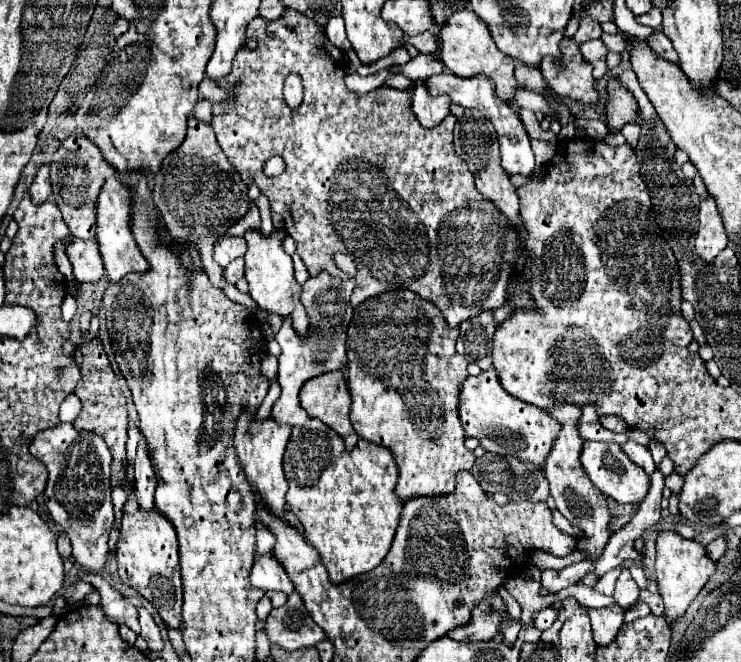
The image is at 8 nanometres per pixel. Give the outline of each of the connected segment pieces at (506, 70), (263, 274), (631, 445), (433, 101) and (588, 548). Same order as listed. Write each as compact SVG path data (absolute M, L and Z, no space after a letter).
M469 9L455 11L443 23L439 39L441 39L439 59L443 61L443 65L449 71L453 71L459 77L473 77L477 73L483 73L483 75L487 75L489 79L495 81L497 95L499 95L501 101L509 101L513 97L515 89L519 87L515 77L513 77L515 61L509 55L505 55L503 51L497 49L497 45L491 41L491 35L487 33L487 25L483 25L483 21L479 21L479 17L475 17L475 13L471 13Z
M247 229L245 231L245 241L249 245L247 255L245 255L245 279L249 283L249 295L259 303L261 309L267 309L271 313L277 313L281 317L291 315L295 331L301 337L307 337L309 321L307 321L307 311L301 305L301 285L295 281L293 275L293 261L283 249L283 239L285 231L277 229L271 235L265 235L259 229Z
M627 441L627 443L623 445L623 451L631 457L631 461L635 461L639 467L643 467L649 477L655 473L657 467L655 467L655 461L653 461L653 457L651 457L649 447L639 445L639 443L635 443L635 441Z
M425 79L415 81L413 113L417 115L417 119L423 127L431 127L431 125L437 125L439 121L443 121L443 117L449 115L449 105L451 105L451 99L447 95L433 97L429 93Z
M555 405L553 409L549 409L551 415L555 415L555 419L559 419L563 423L563 429L559 433L559 437L555 439L551 457L547 459L545 465L545 477L549 481L551 487L551 497L557 503L557 509L563 513L563 517L577 527L579 531L583 531L583 537L577 541L577 551L585 555L585 559L589 561L597 561L611 537L611 511L607 507L605 495L599 493L599 489L595 489L595 485L591 485L591 481L587 481L587 473L583 473L583 467L579 465L579 449L583 447L583 439L577 433L577 419L581 415L579 407L571 407L571 405Z

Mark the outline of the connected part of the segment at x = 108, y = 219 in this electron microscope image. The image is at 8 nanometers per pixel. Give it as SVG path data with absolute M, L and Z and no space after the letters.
M115 177L105 181L105 185L101 187L101 193L97 197L97 205L95 205L95 211L97 211L97 219L99 219L99 227L97 227L97 243L99 243L99 249L101 249L101 257L103 257L103 263L105 263L105 271L111 279L111 283L117 283L123 275L131 273L131 271L147 271L147 259L139 253L139 247L135 245L135 239L133 239L133 233L129 229L129 209L131 209L131 203L129 203L129 191L127 187L123 187Z

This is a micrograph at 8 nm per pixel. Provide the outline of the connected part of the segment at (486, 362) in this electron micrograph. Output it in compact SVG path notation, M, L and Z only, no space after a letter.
M479 313L459 325L461 335L457 339L457 353L461 353L467 361L477 363L483 371L491 369L491 347L495 333L495 319L491 313Z

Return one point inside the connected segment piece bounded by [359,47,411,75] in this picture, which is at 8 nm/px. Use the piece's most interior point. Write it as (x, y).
(399, 56)

